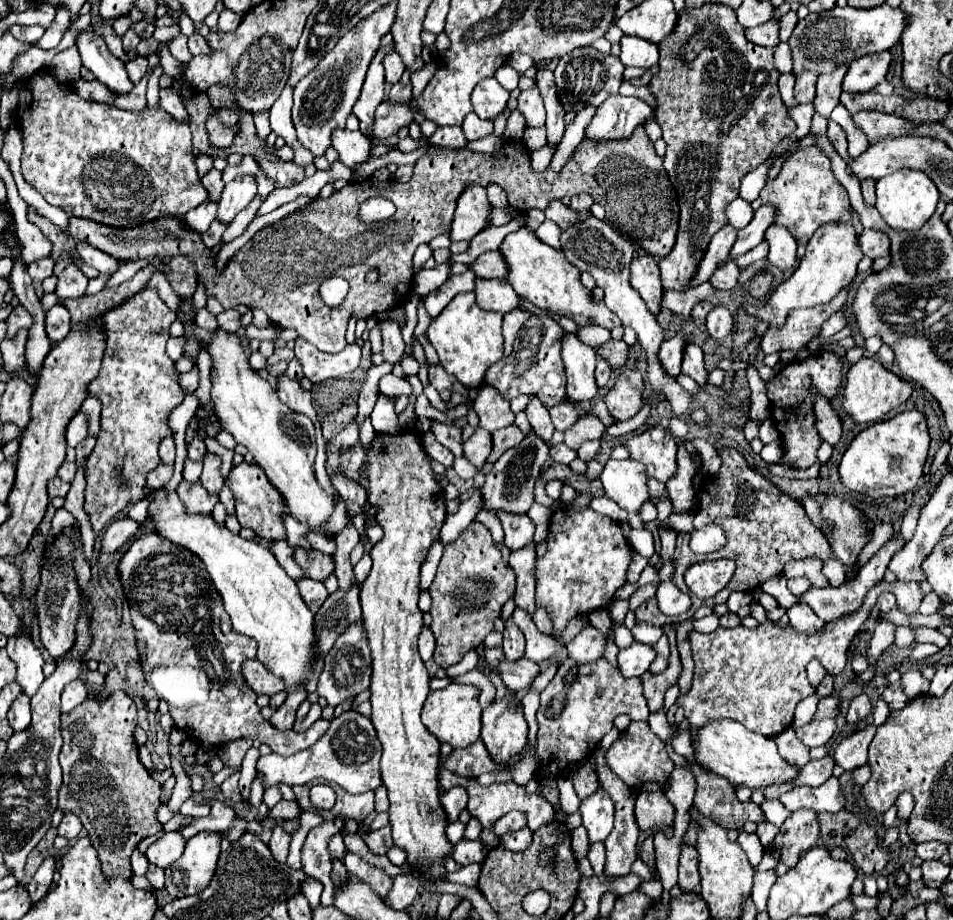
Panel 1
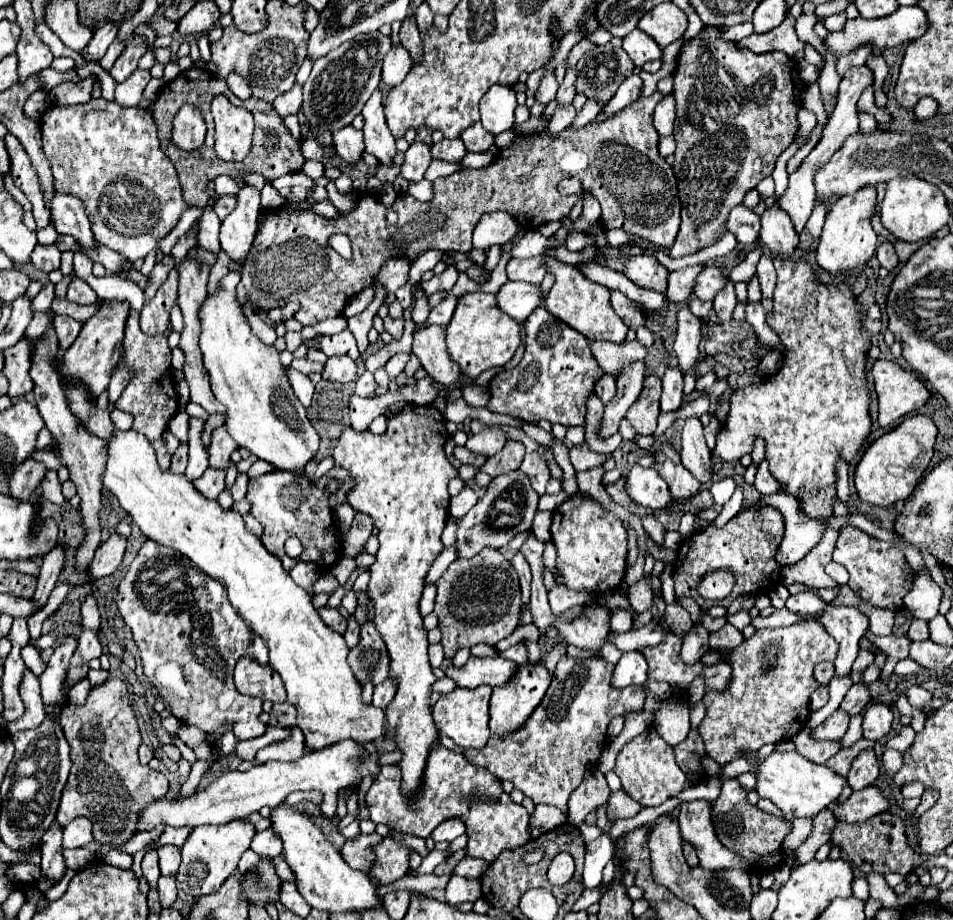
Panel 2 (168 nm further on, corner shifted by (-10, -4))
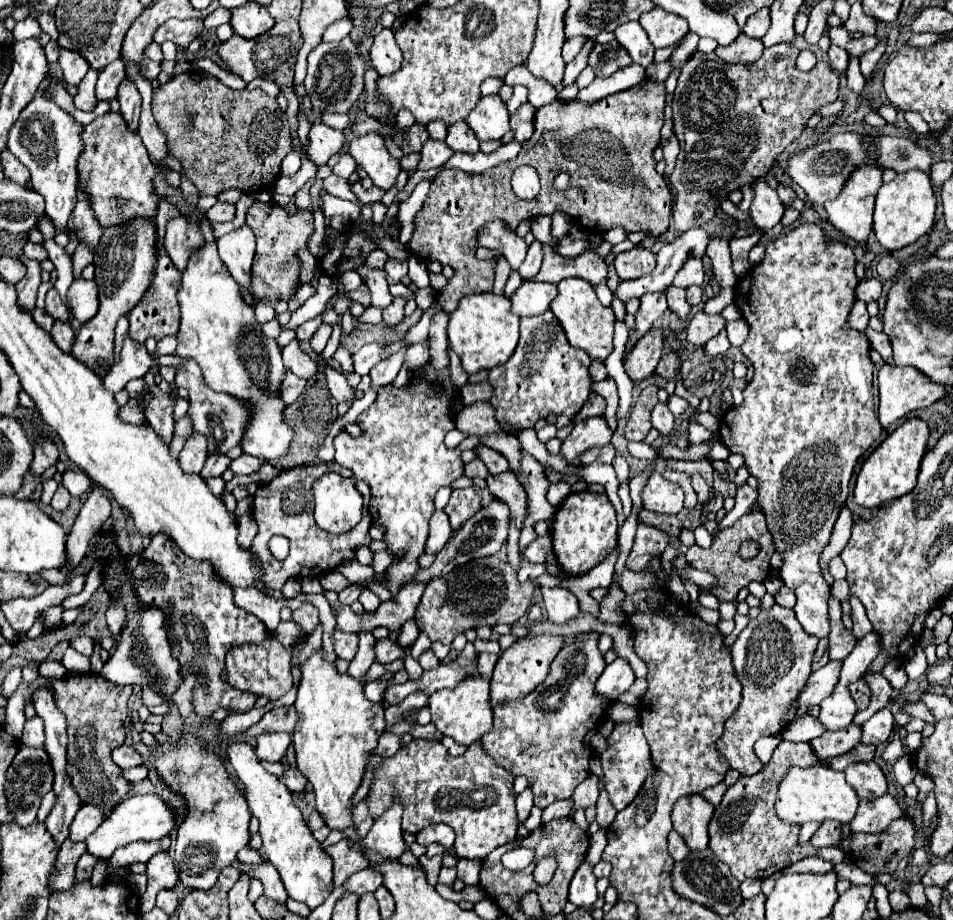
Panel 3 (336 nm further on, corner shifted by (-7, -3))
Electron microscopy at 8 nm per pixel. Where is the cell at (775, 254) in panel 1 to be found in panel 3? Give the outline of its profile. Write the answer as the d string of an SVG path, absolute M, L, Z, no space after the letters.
M756 178L752 182L752 188L754 188L754 200L750 206L752 222L758 230L768 232L770 228L774 228L780 222L780 218L784 214L784 206L782 206L776 190L770 188L764 178Z

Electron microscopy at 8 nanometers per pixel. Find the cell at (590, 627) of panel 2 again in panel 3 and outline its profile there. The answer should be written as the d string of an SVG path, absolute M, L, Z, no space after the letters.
M542 588L542 596L548 620L554 624L564 624L576 614L580 614L578 600L568 588Z

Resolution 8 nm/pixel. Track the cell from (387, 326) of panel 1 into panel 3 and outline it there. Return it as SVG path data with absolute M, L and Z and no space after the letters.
M394 298L390 306L384 308L384 322L394 326L394 324L400 324L404 320L404 304L406 304L406 298Z

